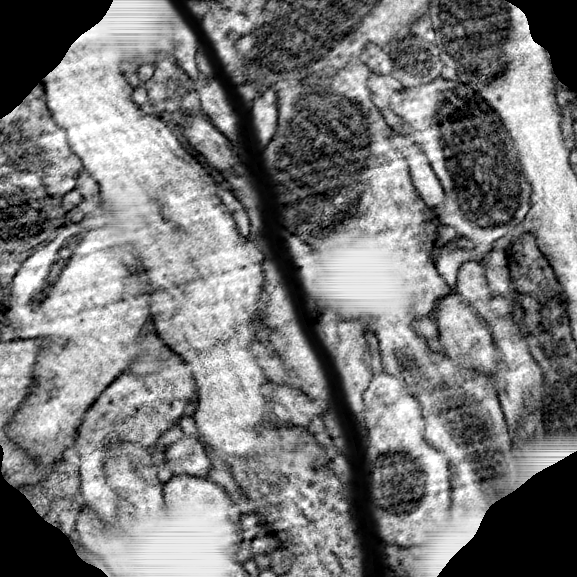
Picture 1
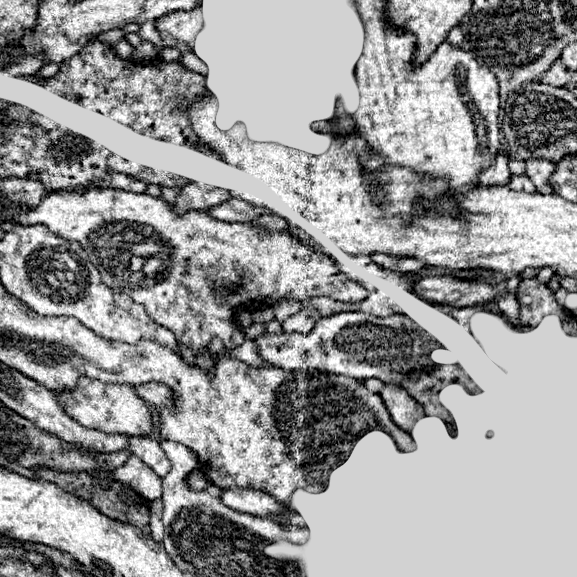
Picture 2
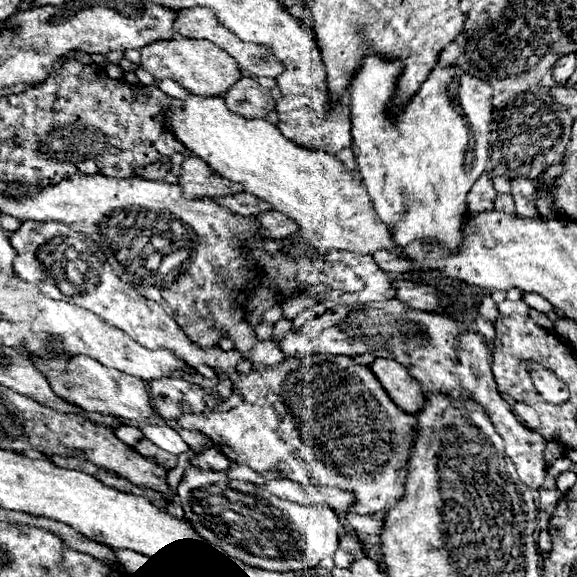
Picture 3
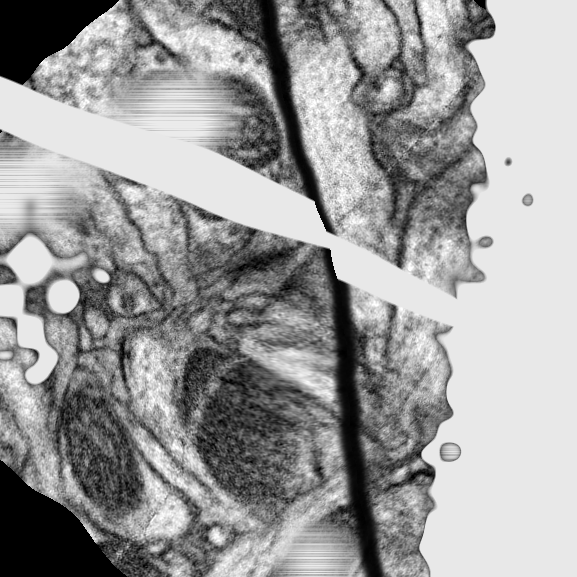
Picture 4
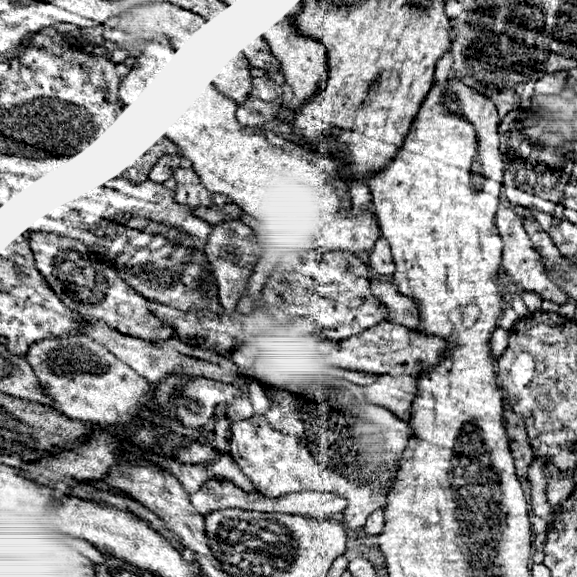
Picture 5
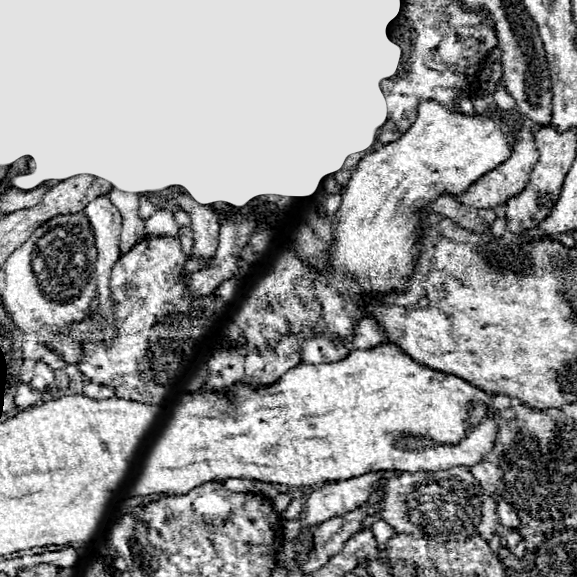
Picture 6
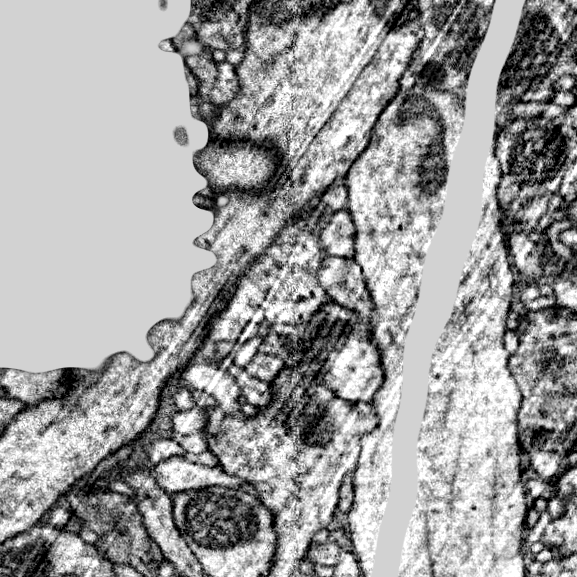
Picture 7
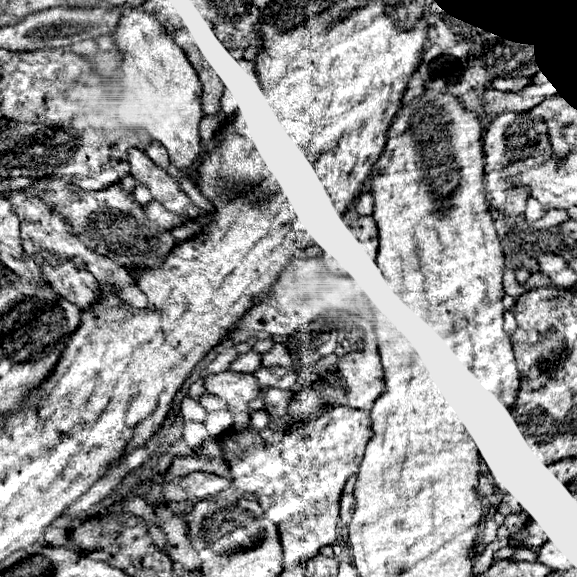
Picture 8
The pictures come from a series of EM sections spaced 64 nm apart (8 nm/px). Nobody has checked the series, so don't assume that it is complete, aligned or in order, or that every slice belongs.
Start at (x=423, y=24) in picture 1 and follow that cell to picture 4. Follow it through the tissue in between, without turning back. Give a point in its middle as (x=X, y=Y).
(x=181, y=568)

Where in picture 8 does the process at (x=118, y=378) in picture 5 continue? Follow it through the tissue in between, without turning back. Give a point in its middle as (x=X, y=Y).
(x=29, y=323)

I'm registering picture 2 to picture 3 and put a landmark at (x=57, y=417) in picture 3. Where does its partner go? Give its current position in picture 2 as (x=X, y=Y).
(x=61, y=438)

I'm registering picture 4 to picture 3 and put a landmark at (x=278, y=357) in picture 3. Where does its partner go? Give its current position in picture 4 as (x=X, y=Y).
(x=216, y=330)

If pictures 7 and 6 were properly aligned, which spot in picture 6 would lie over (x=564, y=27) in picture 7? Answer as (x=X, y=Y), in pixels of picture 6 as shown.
(x=570, y=522)

